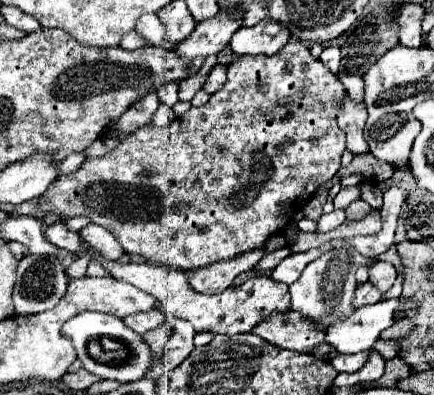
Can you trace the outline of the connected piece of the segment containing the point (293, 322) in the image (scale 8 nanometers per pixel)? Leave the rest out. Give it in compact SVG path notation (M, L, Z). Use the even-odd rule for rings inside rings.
M274 311L266 319L260 319L250 333L282 349L294 349L300 353L308 353L312 347L324 341L322 327L310 327L310 323L302 323L296 311Z

